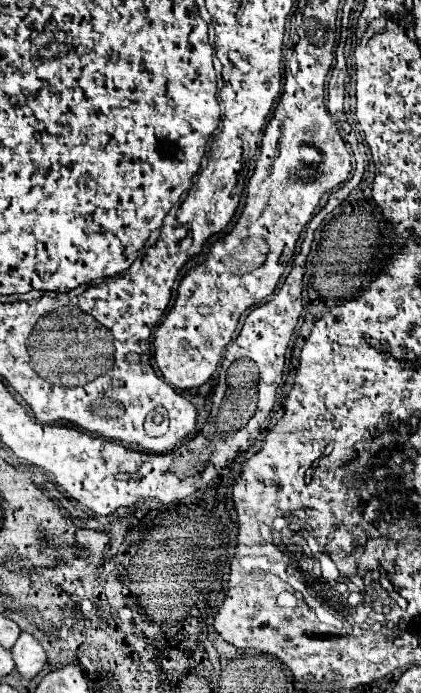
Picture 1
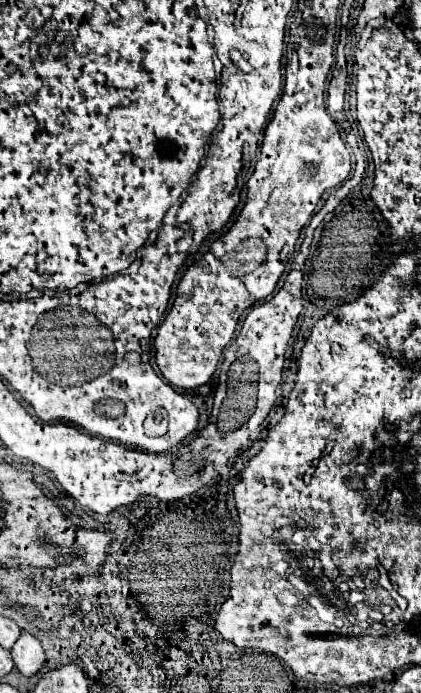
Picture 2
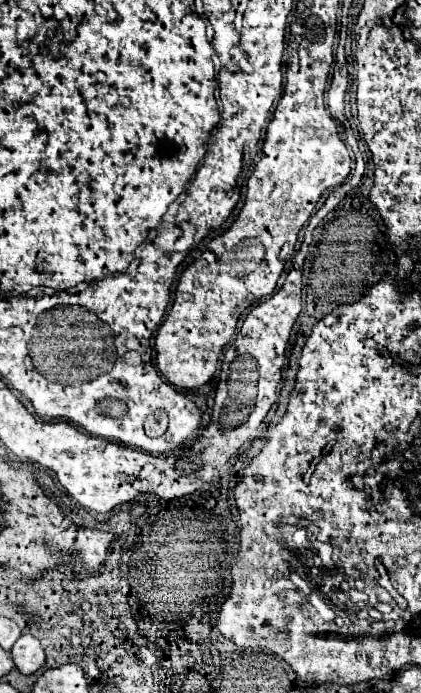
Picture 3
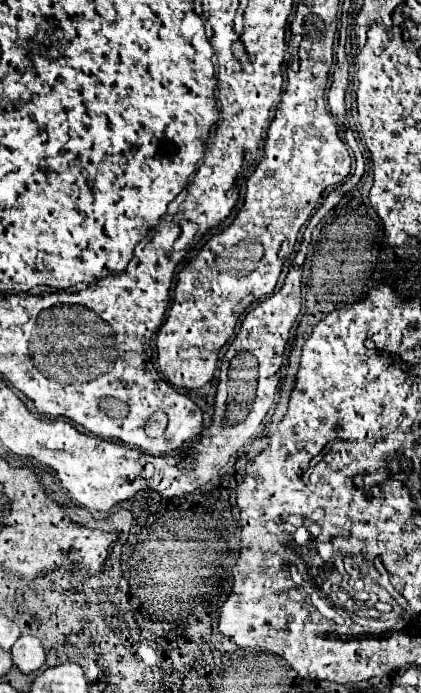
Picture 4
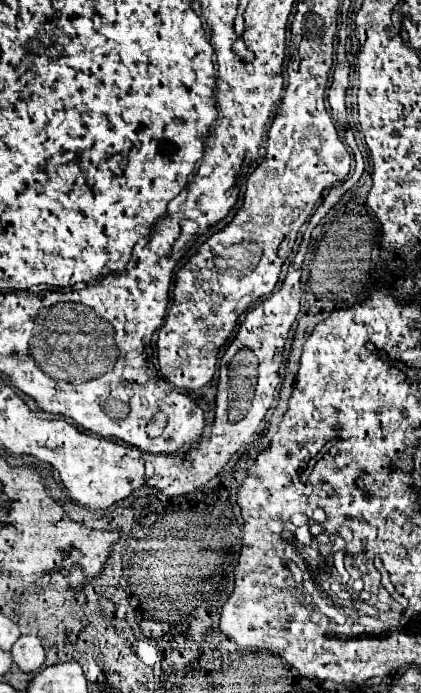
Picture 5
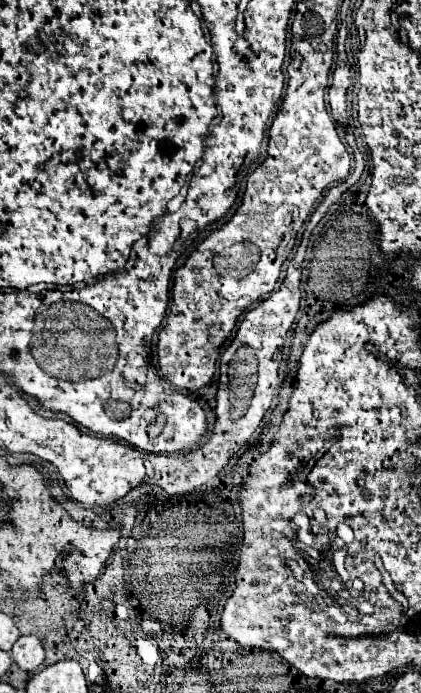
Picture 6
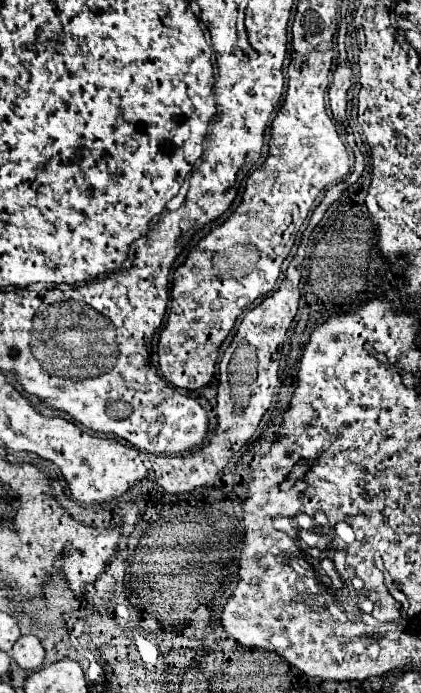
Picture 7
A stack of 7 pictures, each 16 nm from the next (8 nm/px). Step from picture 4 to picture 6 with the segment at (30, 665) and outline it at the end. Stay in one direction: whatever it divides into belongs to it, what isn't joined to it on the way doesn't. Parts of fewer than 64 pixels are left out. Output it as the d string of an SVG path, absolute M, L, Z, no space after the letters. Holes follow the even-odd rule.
M20 636L12 648L12 658L22 670L36 672L44 662L44 648L36 636Z

